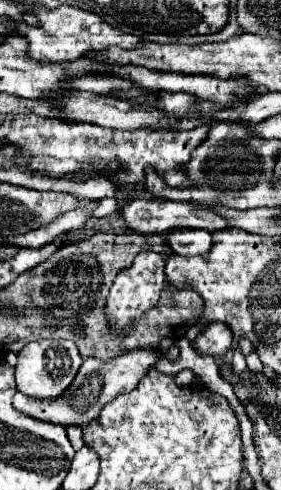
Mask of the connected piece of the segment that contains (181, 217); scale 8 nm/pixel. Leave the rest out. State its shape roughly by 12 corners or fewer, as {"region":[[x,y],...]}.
{"region":[[134,199],[120,211],[129,229],[216,231],[224,217],[190,203]]}

